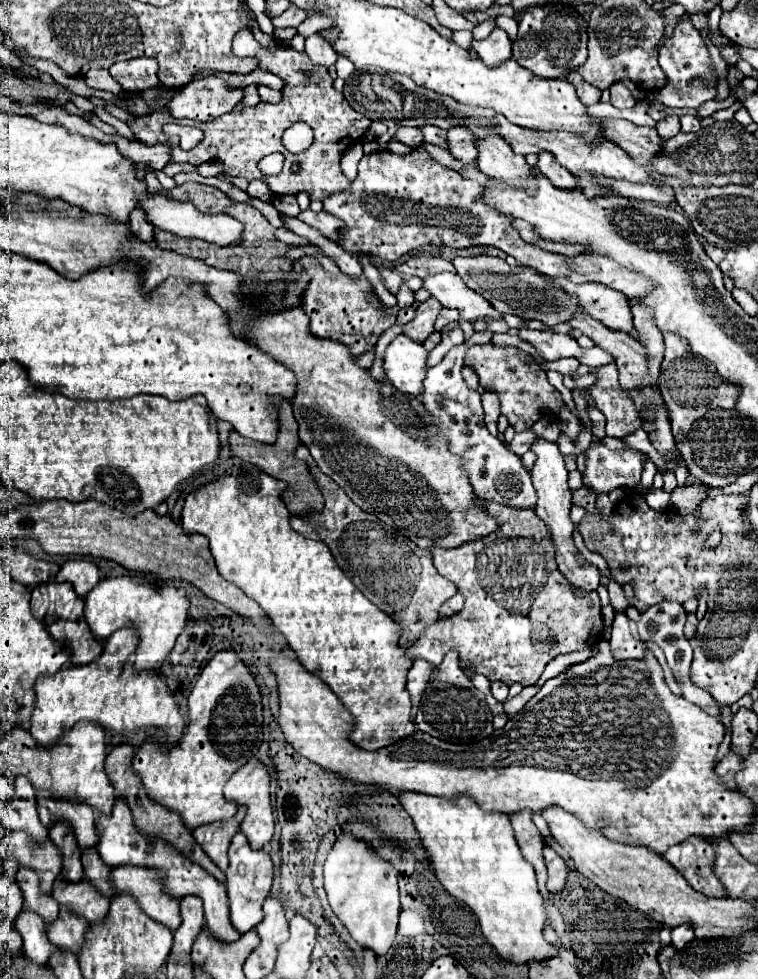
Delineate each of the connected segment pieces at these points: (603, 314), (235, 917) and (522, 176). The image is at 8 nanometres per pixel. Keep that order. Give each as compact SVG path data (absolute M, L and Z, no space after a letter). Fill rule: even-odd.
M548 278L556 286L564 288L568 294L576 294L580 298L580 306L590 316L596 316L602 324L608 324L608 328L628 332L632 338L638 338L638 332L632 324L632 312L630 312L630 300L602 284L572 284L564 278Z
M236 832L228 850L230 866L226 870L226 886L228 886L228 898L230 898L230 918L234 928L244 934L252 930L260 920L264 918L262 902L266 900L272 878L274 878L274 864L270 860L270 854L264 850L252 850L248 844L248 838L242 832Z
M488 136L478 140L478 168L496 180L502 180L510 188L522 186L524 192L536 196L534 168L530 168L524 156L514 154L506 140L500 136Z

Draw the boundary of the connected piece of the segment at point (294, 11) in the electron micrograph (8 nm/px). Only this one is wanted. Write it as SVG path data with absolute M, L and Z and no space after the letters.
M290 6L284 14L280 14L280 16L276 16L274 20L272 20L272 24L276 26L276 28L286 28L286 26L298 26L298 24L302 24L304 20L306 20L306 12L304 10L300 10L300 8L296 8L296 6Z

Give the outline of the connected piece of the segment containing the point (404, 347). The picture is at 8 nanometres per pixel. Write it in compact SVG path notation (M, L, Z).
M400 334L384 354L386 378L400 390L412 396L420 396L422 382L428 370L428 352L420 342Z

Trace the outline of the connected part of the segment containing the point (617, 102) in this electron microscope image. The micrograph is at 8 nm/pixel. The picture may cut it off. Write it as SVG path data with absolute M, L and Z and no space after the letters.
M624 84L610 86L610 94L612 94L610 96L610 104L614 104L618 109L632 108L638 102Z

